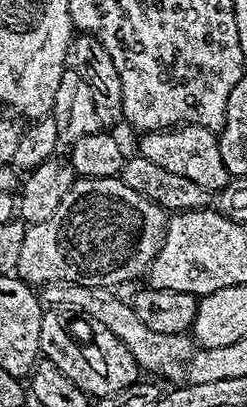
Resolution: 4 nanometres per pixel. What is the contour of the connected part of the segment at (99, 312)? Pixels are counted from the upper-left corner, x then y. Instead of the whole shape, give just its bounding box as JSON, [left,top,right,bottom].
[40,283,196,375]

